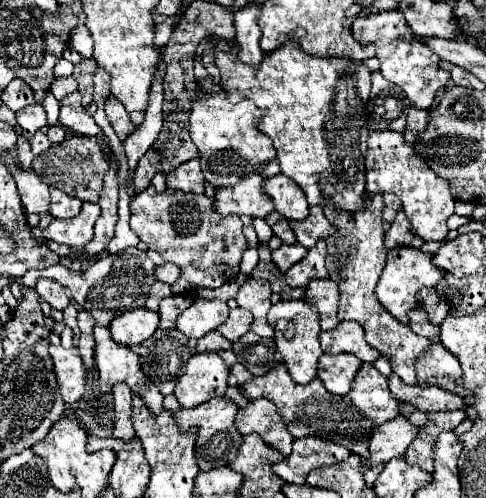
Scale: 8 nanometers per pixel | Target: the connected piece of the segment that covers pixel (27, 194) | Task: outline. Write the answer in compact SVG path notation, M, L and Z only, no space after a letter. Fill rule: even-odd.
M2 152L2 162L6 164L6 168L10 170L12 178L18 184L18 192L22 196L22 204L26 212L34 212L34 214L48 212L50 192L48 186L42 182L42 178L32 168L24 170L22 166L18 166L8 152Z

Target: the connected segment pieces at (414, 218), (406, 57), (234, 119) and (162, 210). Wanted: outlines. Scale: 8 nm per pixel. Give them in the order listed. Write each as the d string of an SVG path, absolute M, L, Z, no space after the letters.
M382 130L372 132L368 138L366 154L366 192L394 192L402 200L402 208L410 218L412 230L424 240L444 240L448 234L446 220L454 214L454 198L450 194L448 182L434 174L426 166L422 156L416 154L416 148L404 140L400 132Z
M380 10L368 16L360 16L352 22L352 34L358 42L372 42L376 46L382 76L398 84L416 108L428 110L436 98L436 92L446 88L450 74L440 68L440 56L434 54L426 42L414 38L400 10Z
M210 78L200 80L200 100L194 102L188 130L192 142L198 146L204 178L214 188L226 188L240 182L242 176L262 172L262 168L276 158L276 152L270 138L264 132L258 132L260 112L252 106L250 114L240 114L238 104L222 100L220 96L216 96L216 100L208 100L210 92L216 90L220 90L220 86L216 86Z
M150 184L130 202L130 228L142 242L160 252L166 262L180 266L182 276L172 286L174 294L186 294L194 288L220 288L238 276L238 266L246 250L242 220L238 216L222 216L208 196L170 188L156 192Z

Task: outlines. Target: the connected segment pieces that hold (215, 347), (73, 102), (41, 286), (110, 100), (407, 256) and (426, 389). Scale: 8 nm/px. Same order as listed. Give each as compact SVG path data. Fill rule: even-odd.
M218 330L202 336L196 344L196 352L220 352L232 348L232 342L228 342L224 336L220 336Z
M78 92L66 96L60 102L60 124L82 136L98 136L102 132L94 118L82 106Z
M40 278L36 282L36 292L40 294L40 298L44 298L52 308L58 308L58 310L64 310L70 302L68 294L66 294L66 288L62 288L60 284L56 284L54 280L48 280L48 278Z
M108 96L106 102L104 102L104 110L106 110L106 116L108 116L114 132L118 134L118 138L120 138L120 140L126 140L126 138L134 132L136 126L134 126L134 122L130 120L124 104L122 104L118 98Z
M396 246L388 252L386 268L384 268L384 272L378 280L378 286L376 286L376 296L378 296L380 304L388 312L392 312L394 318L398 318L402 324L408 324L408 312L418 308L416 294L420 292L420 288L432 288L444 276L446 276L446 272L432 264L430 252L422 252L420 248L412 248L412 246Z
M396 374L388 376L388 384L392 394L406 404L412 404L424 412L442 412L442 410L464 410L468 404L462 396L452 394L448 390L442 390L438 386L420 386L420 384L406 384Z

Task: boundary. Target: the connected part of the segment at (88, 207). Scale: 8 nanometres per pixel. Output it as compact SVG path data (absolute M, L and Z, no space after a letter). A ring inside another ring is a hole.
M84 202L78 216L74 216L70 220L52 218L52 222L40 230L42 230L44 240L54 240L58 244L70 246L72 250L78 250L86 242L92 240L94 224L96 224L98 216L100 216L100 206L94 202Z

